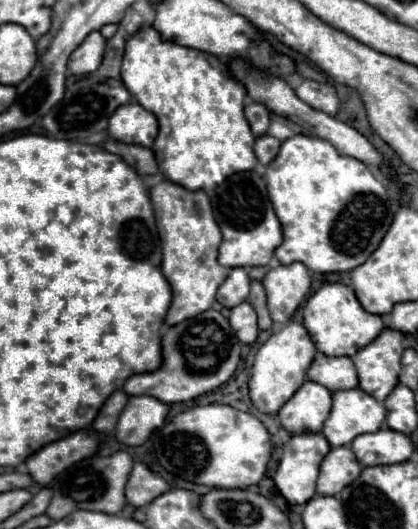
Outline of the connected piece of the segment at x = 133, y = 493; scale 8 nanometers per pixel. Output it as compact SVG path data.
M138 462L134 464L130 476L128 476L128 484L126 484L126 500L140 508L140 506L146 506L150 504L156 496L168 492L170 486L160 478L156 476L154 472L148 470L146 464Z

